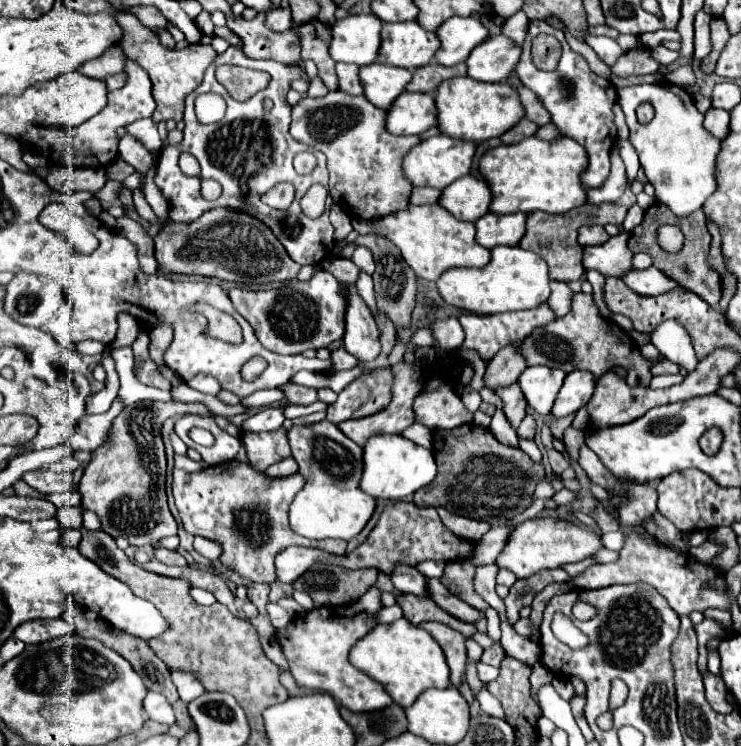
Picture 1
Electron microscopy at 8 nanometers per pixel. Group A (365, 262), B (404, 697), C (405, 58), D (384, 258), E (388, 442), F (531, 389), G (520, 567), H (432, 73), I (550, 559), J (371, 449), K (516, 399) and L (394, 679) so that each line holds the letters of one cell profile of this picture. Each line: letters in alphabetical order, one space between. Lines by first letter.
A
B L
C
D
E J
F
G I
H
K

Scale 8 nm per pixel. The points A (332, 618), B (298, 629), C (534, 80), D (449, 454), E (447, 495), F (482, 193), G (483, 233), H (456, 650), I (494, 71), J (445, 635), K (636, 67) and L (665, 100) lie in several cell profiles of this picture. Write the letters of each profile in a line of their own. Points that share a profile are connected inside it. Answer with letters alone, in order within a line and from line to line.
A B
C
D E
F
G
H J
I
K
L

